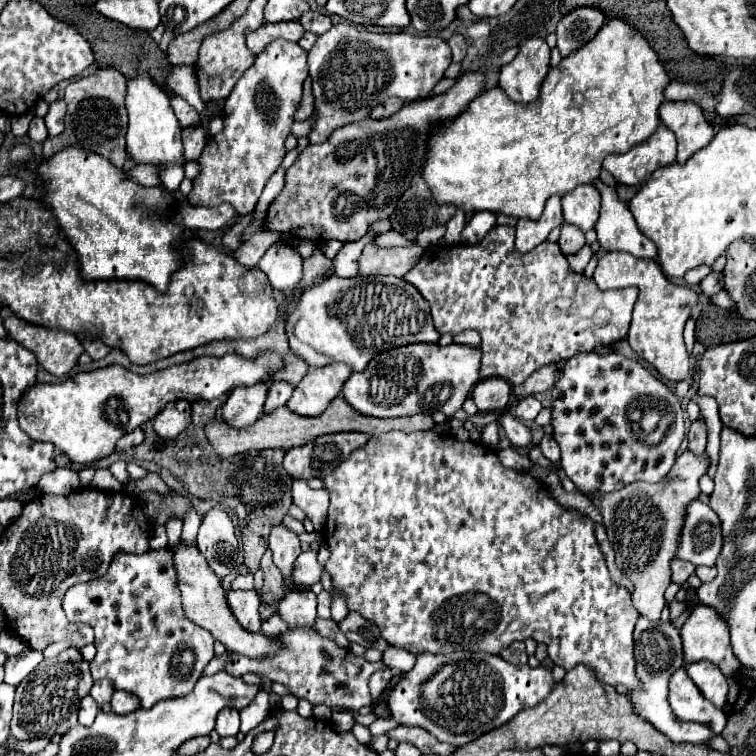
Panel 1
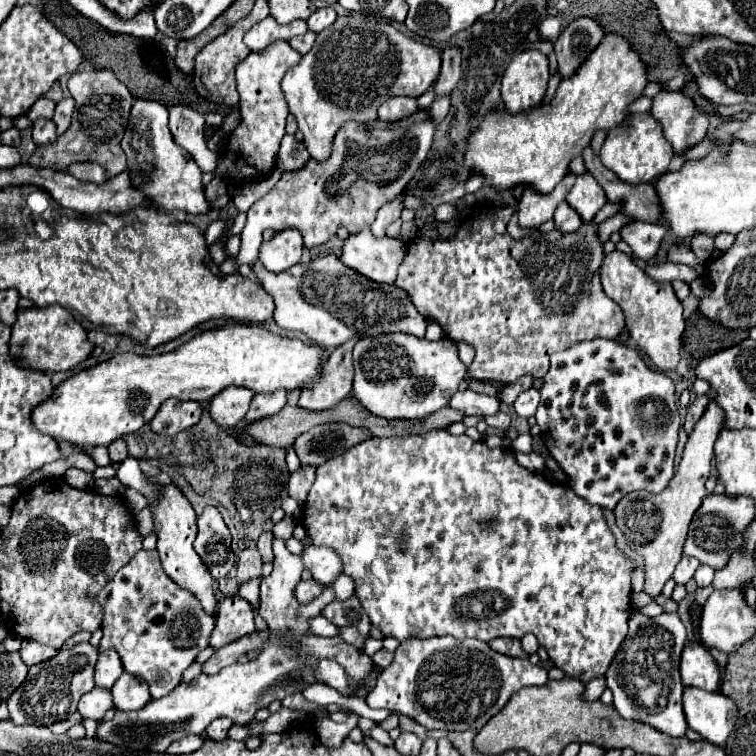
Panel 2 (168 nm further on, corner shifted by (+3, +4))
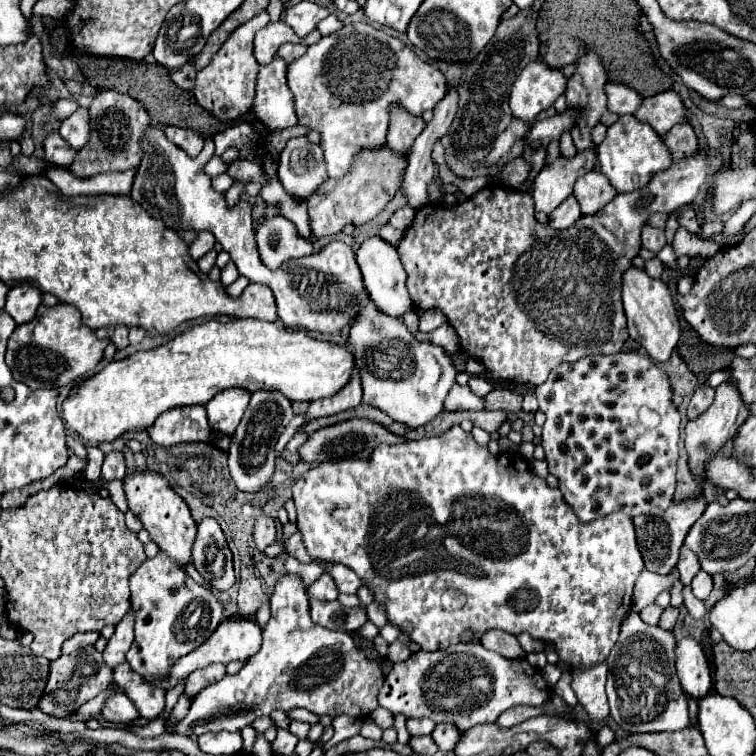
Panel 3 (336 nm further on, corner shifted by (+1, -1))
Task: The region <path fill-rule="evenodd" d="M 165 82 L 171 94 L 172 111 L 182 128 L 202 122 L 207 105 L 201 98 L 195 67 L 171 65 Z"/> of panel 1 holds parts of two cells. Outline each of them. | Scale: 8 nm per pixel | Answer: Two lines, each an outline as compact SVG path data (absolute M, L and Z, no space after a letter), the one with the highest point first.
M171 65L169 71L167 71L165 82L170 94L182 96L190 106L198 111L198 114L204 116L207 105L201 98L195 67Z
M171 94L171 105L172 111L183 129L202 122L203 116L198 114L198 111L193 106L190 106L182 96Z

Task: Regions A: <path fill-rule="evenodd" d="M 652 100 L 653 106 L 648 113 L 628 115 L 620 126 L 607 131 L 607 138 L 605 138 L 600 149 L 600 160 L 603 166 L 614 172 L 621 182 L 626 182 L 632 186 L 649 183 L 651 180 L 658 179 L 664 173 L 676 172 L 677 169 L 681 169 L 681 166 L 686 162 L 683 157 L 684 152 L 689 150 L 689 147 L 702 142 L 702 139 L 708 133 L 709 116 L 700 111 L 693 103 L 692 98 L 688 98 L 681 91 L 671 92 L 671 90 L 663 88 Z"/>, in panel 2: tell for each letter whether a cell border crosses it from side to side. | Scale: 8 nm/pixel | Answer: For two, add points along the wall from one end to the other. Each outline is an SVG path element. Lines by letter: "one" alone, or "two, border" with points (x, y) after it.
A: two, border (647, 113), (660, 125), (661, 132), (674, 151), (673, 157), (666, 166), (666, 172)

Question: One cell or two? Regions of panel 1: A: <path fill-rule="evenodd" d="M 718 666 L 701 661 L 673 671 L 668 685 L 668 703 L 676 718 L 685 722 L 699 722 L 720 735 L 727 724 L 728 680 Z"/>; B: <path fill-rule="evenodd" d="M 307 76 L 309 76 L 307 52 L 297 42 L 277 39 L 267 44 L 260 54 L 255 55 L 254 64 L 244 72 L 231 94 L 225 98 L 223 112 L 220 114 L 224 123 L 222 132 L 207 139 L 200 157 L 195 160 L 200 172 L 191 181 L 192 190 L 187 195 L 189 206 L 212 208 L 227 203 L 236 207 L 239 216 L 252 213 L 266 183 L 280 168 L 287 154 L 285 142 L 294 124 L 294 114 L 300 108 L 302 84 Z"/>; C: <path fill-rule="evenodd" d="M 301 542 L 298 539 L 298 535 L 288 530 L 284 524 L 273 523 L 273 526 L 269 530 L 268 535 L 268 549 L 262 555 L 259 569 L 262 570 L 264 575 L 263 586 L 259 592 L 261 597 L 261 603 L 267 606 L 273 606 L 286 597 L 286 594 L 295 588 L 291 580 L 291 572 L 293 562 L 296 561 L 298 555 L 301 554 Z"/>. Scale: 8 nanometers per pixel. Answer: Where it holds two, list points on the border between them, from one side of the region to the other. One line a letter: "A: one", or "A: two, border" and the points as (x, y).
A: two, border (685, 667), (687, 676), (697, 689), (717, 708), (725, 709)
B: one
C: two, border (268, 549), (271, 551), (273, 563), (281, 571), (284, 583), (290, 589)

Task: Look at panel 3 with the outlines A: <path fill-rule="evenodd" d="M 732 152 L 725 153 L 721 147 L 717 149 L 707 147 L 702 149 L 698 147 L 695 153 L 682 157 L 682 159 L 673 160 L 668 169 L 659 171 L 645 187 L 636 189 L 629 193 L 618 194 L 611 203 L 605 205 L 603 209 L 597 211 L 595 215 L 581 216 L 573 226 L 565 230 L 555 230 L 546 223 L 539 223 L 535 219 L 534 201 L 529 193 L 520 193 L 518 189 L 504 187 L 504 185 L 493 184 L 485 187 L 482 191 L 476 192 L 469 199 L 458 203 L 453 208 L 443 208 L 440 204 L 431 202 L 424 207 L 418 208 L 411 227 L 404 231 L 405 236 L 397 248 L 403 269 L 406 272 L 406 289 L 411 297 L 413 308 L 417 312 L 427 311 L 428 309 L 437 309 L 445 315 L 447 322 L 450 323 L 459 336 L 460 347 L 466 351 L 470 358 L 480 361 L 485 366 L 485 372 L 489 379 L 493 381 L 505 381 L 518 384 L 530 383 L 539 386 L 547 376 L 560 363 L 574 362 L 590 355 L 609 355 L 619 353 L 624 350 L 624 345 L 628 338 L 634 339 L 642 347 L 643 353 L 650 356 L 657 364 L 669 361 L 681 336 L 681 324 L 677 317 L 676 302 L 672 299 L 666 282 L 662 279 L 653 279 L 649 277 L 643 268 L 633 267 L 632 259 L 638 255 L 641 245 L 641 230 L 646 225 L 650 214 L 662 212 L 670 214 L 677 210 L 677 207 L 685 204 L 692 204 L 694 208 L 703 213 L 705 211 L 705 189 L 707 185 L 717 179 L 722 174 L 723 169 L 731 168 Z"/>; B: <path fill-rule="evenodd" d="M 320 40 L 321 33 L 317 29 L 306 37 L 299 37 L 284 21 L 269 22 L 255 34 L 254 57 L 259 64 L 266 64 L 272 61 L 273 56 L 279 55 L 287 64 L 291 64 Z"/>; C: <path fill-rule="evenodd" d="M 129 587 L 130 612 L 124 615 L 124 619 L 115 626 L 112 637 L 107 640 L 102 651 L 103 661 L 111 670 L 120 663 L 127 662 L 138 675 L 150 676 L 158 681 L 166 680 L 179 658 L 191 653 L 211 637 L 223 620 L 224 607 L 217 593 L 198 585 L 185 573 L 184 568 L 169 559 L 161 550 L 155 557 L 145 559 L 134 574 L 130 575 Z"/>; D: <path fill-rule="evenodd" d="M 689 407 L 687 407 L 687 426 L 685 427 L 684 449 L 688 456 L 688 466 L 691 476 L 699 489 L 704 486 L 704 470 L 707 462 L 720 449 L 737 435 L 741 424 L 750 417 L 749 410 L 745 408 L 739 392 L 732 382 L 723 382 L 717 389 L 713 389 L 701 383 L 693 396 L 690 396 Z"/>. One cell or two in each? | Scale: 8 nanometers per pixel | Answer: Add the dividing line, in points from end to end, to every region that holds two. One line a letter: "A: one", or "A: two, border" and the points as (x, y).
A: two, border (631, 266), (621, 274), (620, 282), (620, 299), (629, 337)
B: two, border (308, 46), (303, 43), (285, 42), (276, 51), (276, 54)
C: two, border (130, 612), (133, 614), (133, 637), (126, 652), (126, 661)
D: two, border (715, 389), (712, 403), (703, 412), (690, 420)

